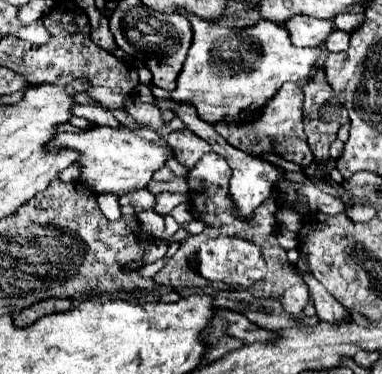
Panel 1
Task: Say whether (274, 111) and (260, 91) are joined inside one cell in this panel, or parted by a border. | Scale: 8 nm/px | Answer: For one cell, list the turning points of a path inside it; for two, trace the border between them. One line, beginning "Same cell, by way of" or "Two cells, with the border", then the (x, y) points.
Two cells, with the border (248, 122), (253, 122), (260, 114), (262, 107), (269, 103), (270, 99), (274, 98), (274, 95), (277, 95), (277, 92), (284, 83), (288, 82)

